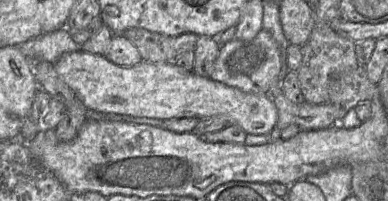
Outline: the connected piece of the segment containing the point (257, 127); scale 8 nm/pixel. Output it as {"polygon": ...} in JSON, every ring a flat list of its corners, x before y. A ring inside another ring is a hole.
{"polygon":[[81,49,62,55,54,68,88,110,161,121,172,118,223,116,247,134,268,135,277,123,277,108,270,94,248,93,209,77,187,71,174,62,119,66,105,56]]}

